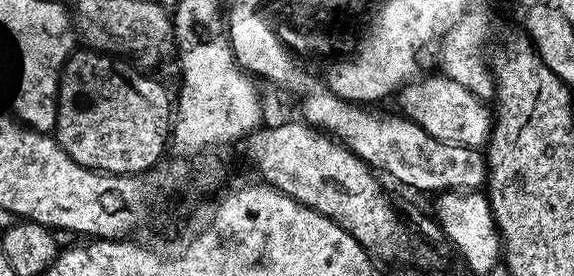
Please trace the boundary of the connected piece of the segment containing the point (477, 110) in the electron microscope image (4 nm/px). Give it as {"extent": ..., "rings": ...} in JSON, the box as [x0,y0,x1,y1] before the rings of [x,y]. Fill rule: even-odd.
{"extent":[396,74,493,149],"rings":[[[434,74],[417,76],[401,86],[396,97],[402,109],[400,111],[434,139],[471,149],[487,146],[493,119],[491,108],[488,109],[486,107],[488,105],[483,100],[446,74]]]}

